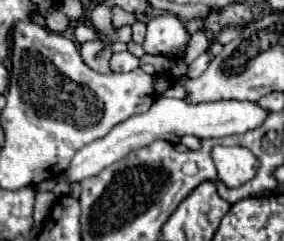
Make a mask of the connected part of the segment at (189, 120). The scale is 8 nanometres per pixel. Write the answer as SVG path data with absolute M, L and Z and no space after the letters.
M158 98L154 106L138 114L138 118L128 118L114 126L110 134L106 134L100 140L94 140L92 144L84 146L76 152L70 166L56 178L56 182L82 182L82 178L90 178L98 174L102 168L118 162L128 152L138 150L142 146L148 146L154 140L168 140L172 136L184 136L194 134L198 138L222 138L230 134L244 134L246 130L256 130L262 126L262 122L268 118L268 110L258 106L258 102L206 102L206 104L186 104L184 100L176 98Z

